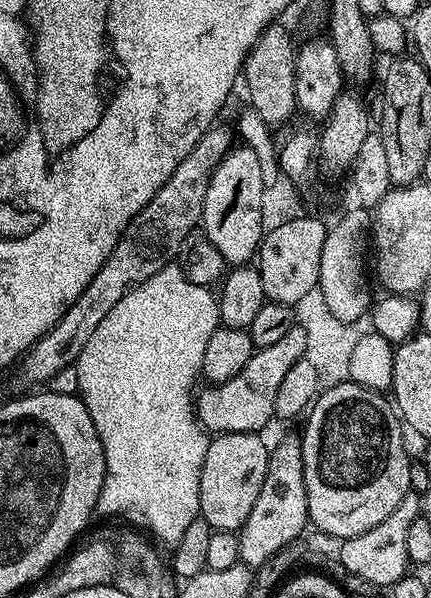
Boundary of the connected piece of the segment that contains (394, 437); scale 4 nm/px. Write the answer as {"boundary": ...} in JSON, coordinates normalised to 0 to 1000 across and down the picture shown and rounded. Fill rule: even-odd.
{"boundary":[[[805,637],[745,652],[710,694],[715,709],[701,726],[701,759],[715,866],[731,886],[794,903],[831,898],[868,885],[868,878],[886,878],[886,871],[896,871],[896,865],[905,865],[905,858],[914,858],[914,851],[923,851],[928,839],[958,819],[954,788],[961,774],[947,769],[930,709],[898,707],[870,666],[875,662],[861,652]]]}

